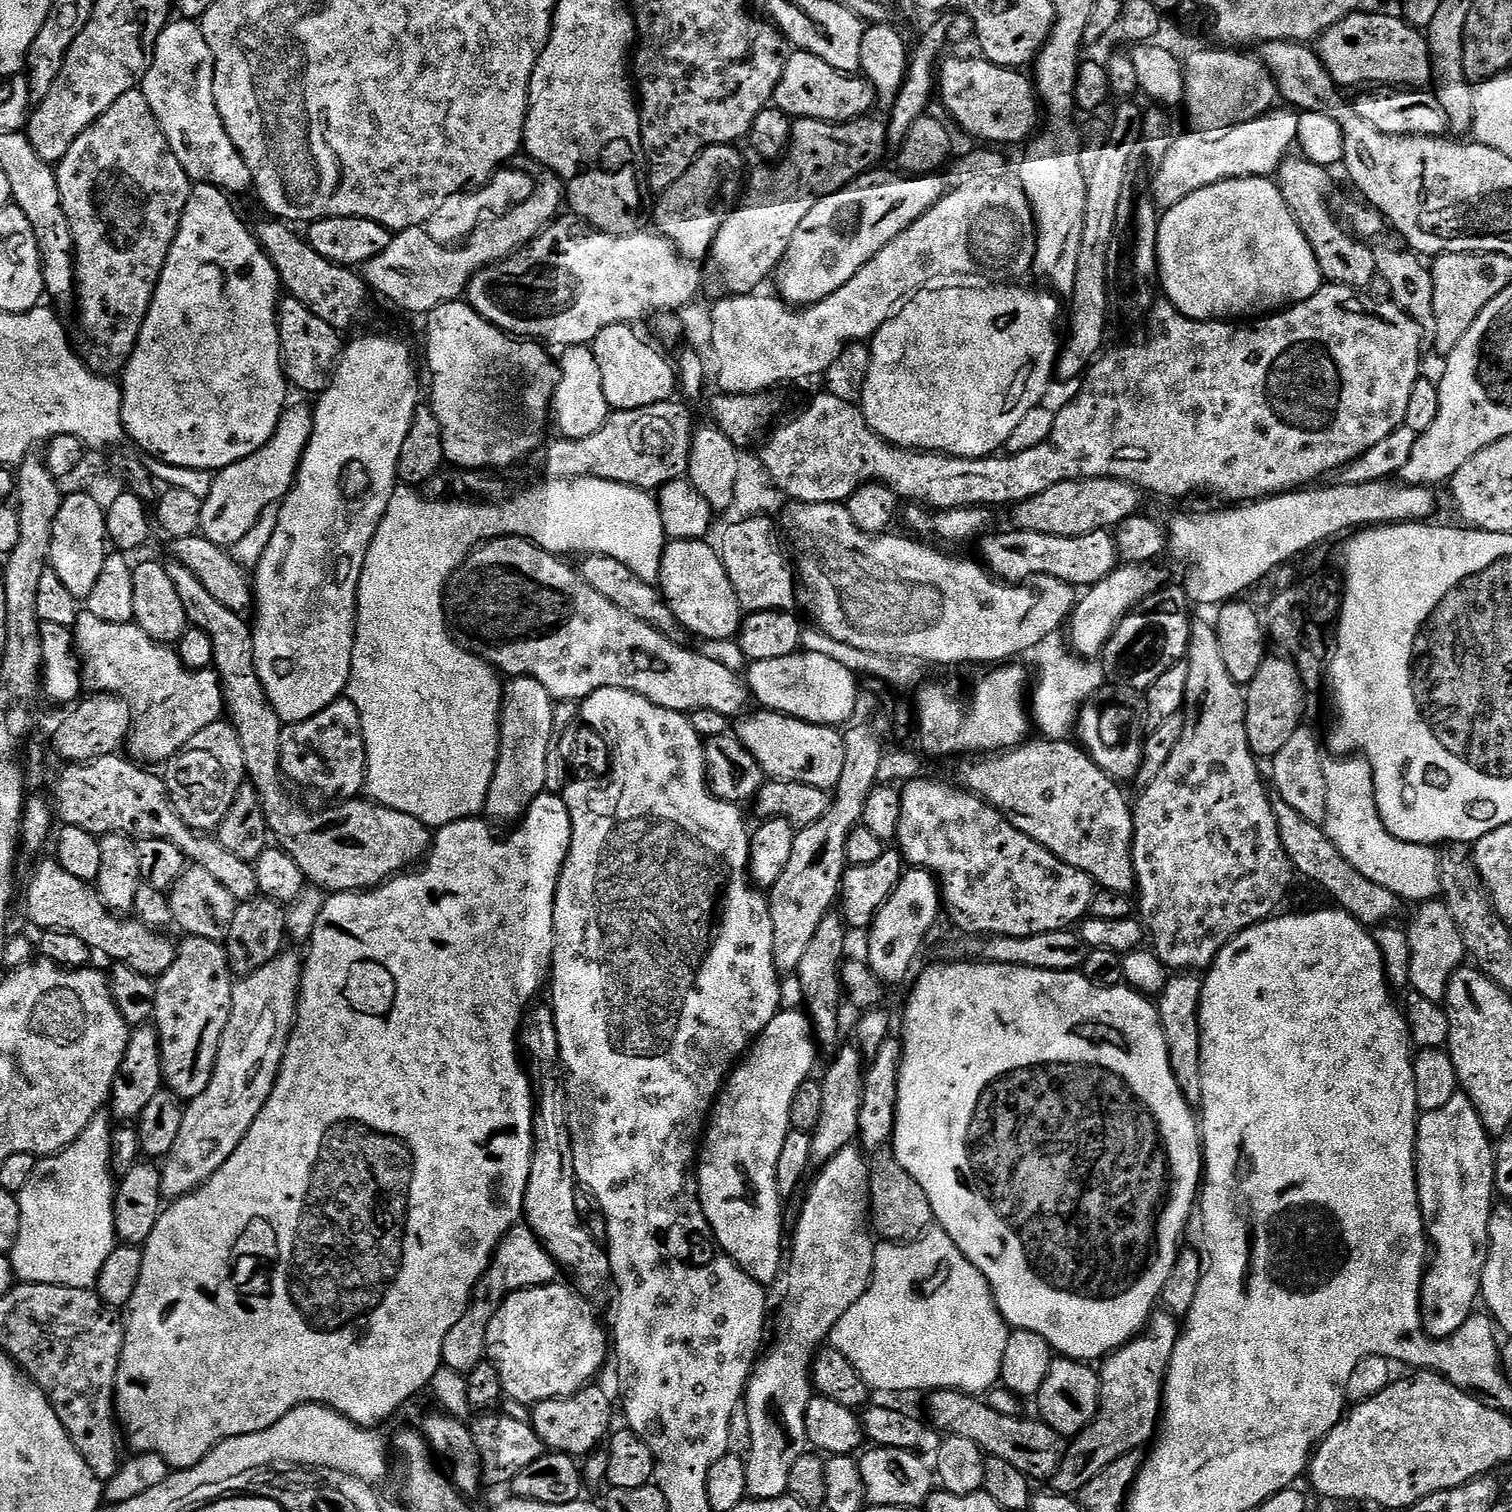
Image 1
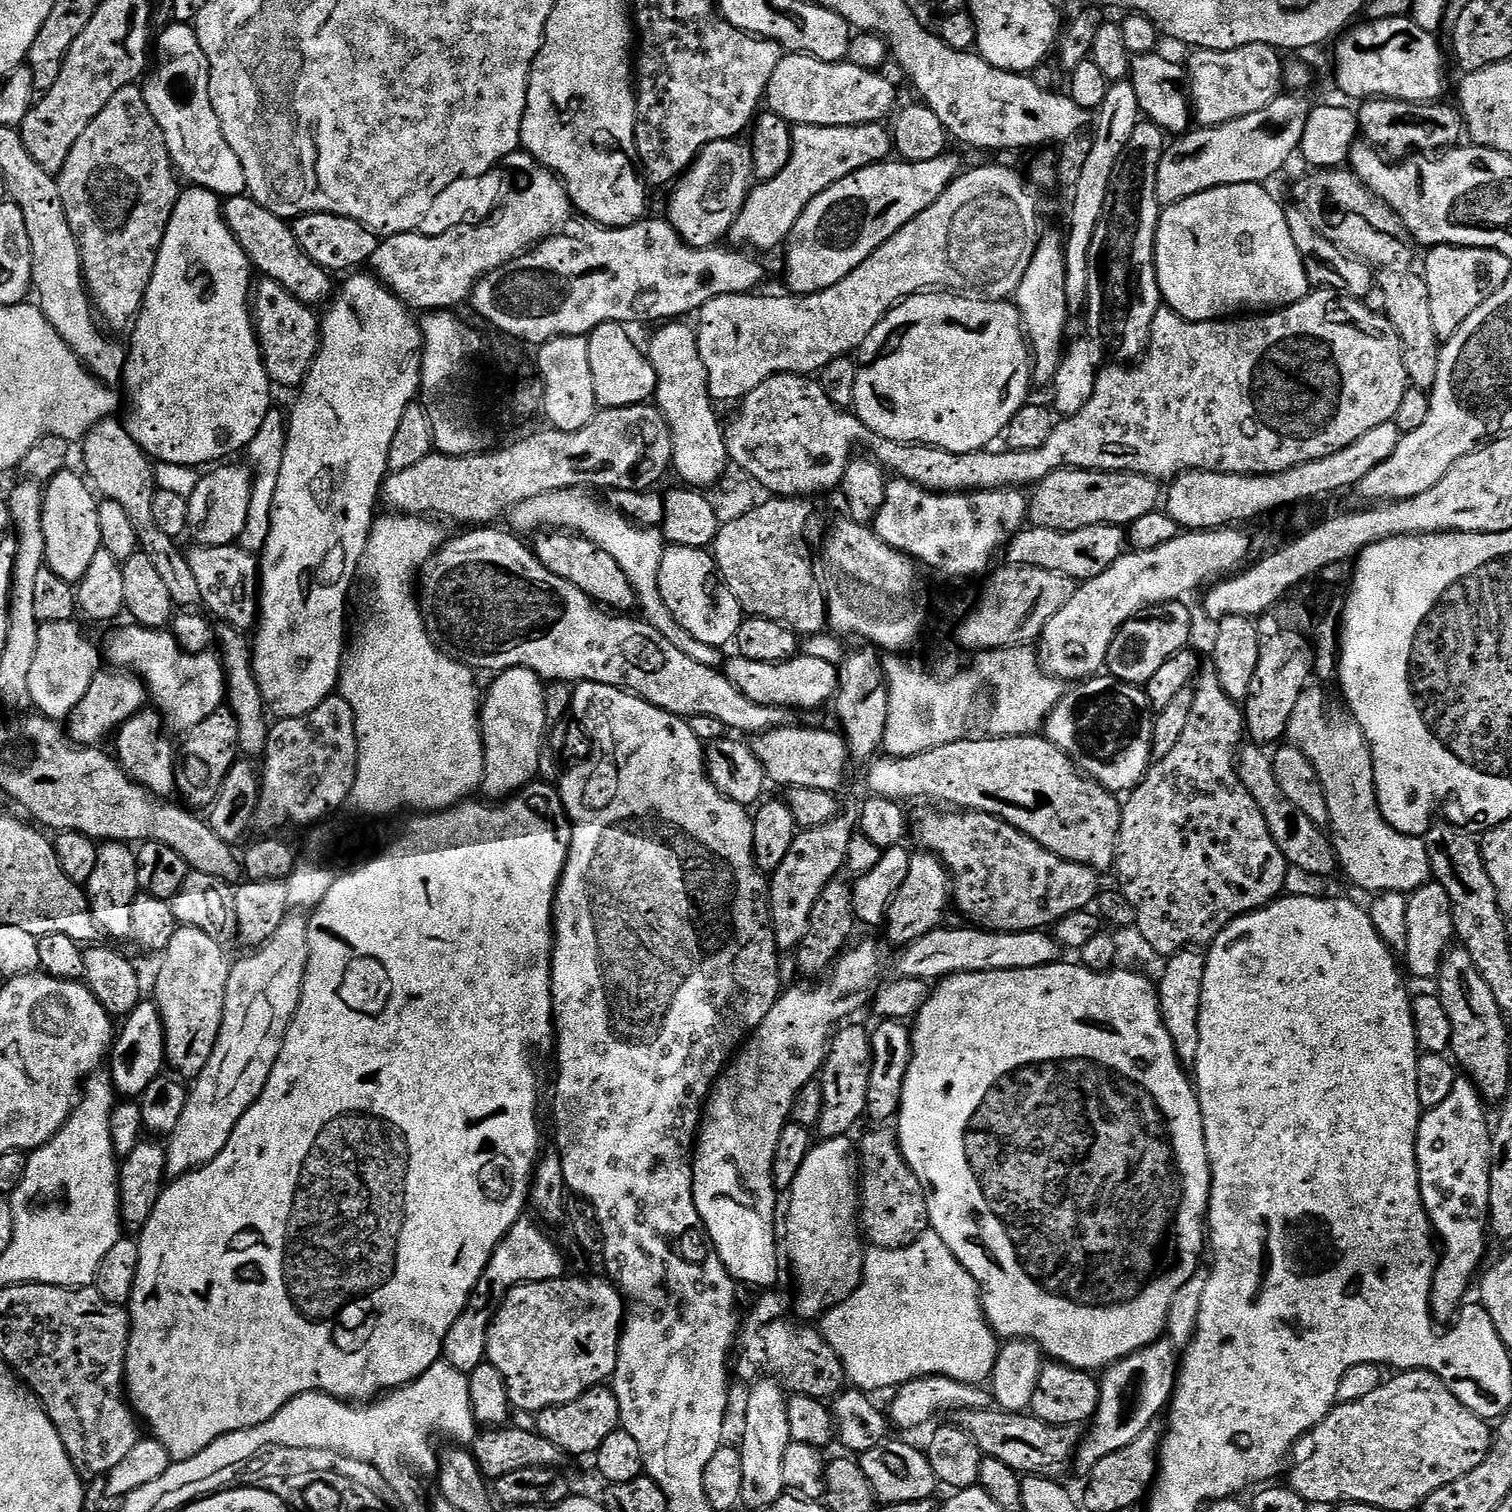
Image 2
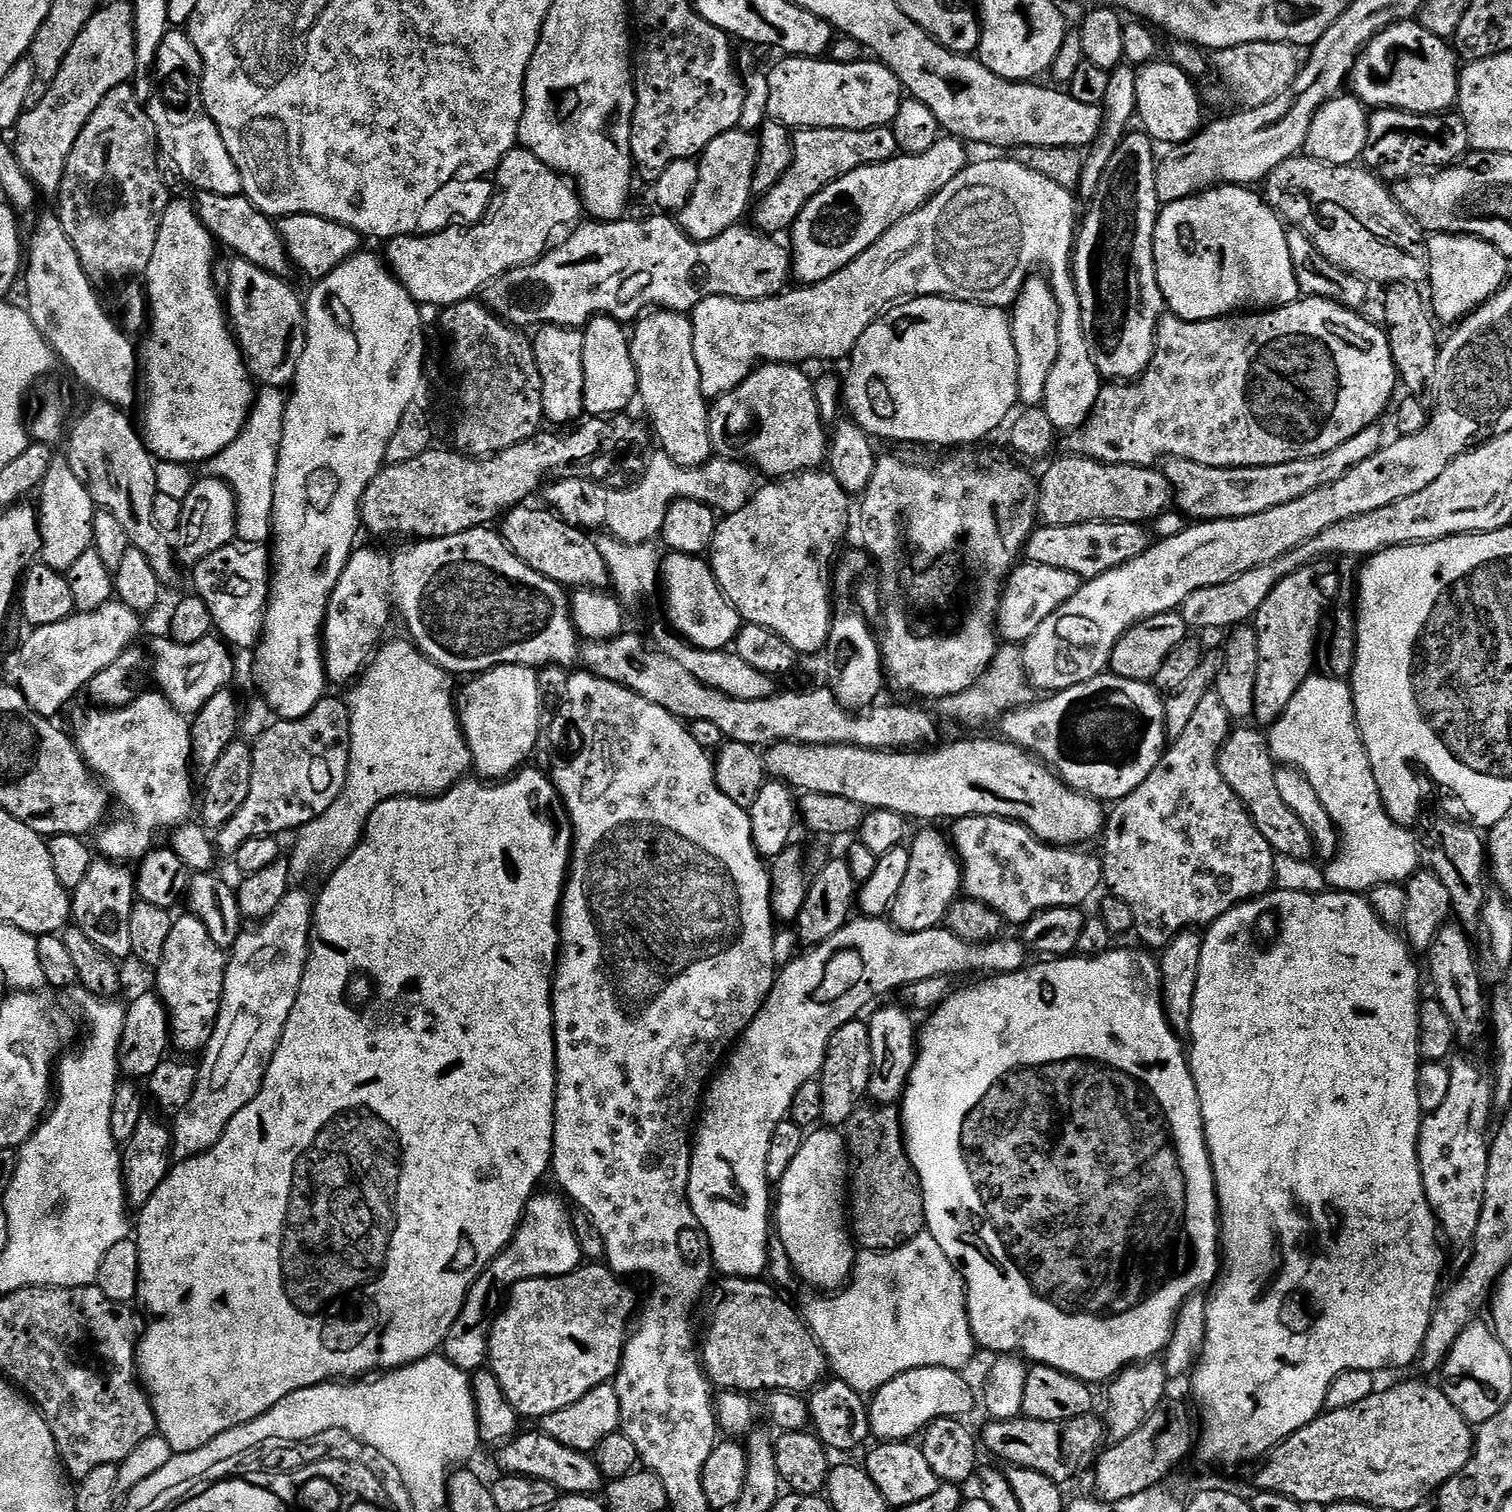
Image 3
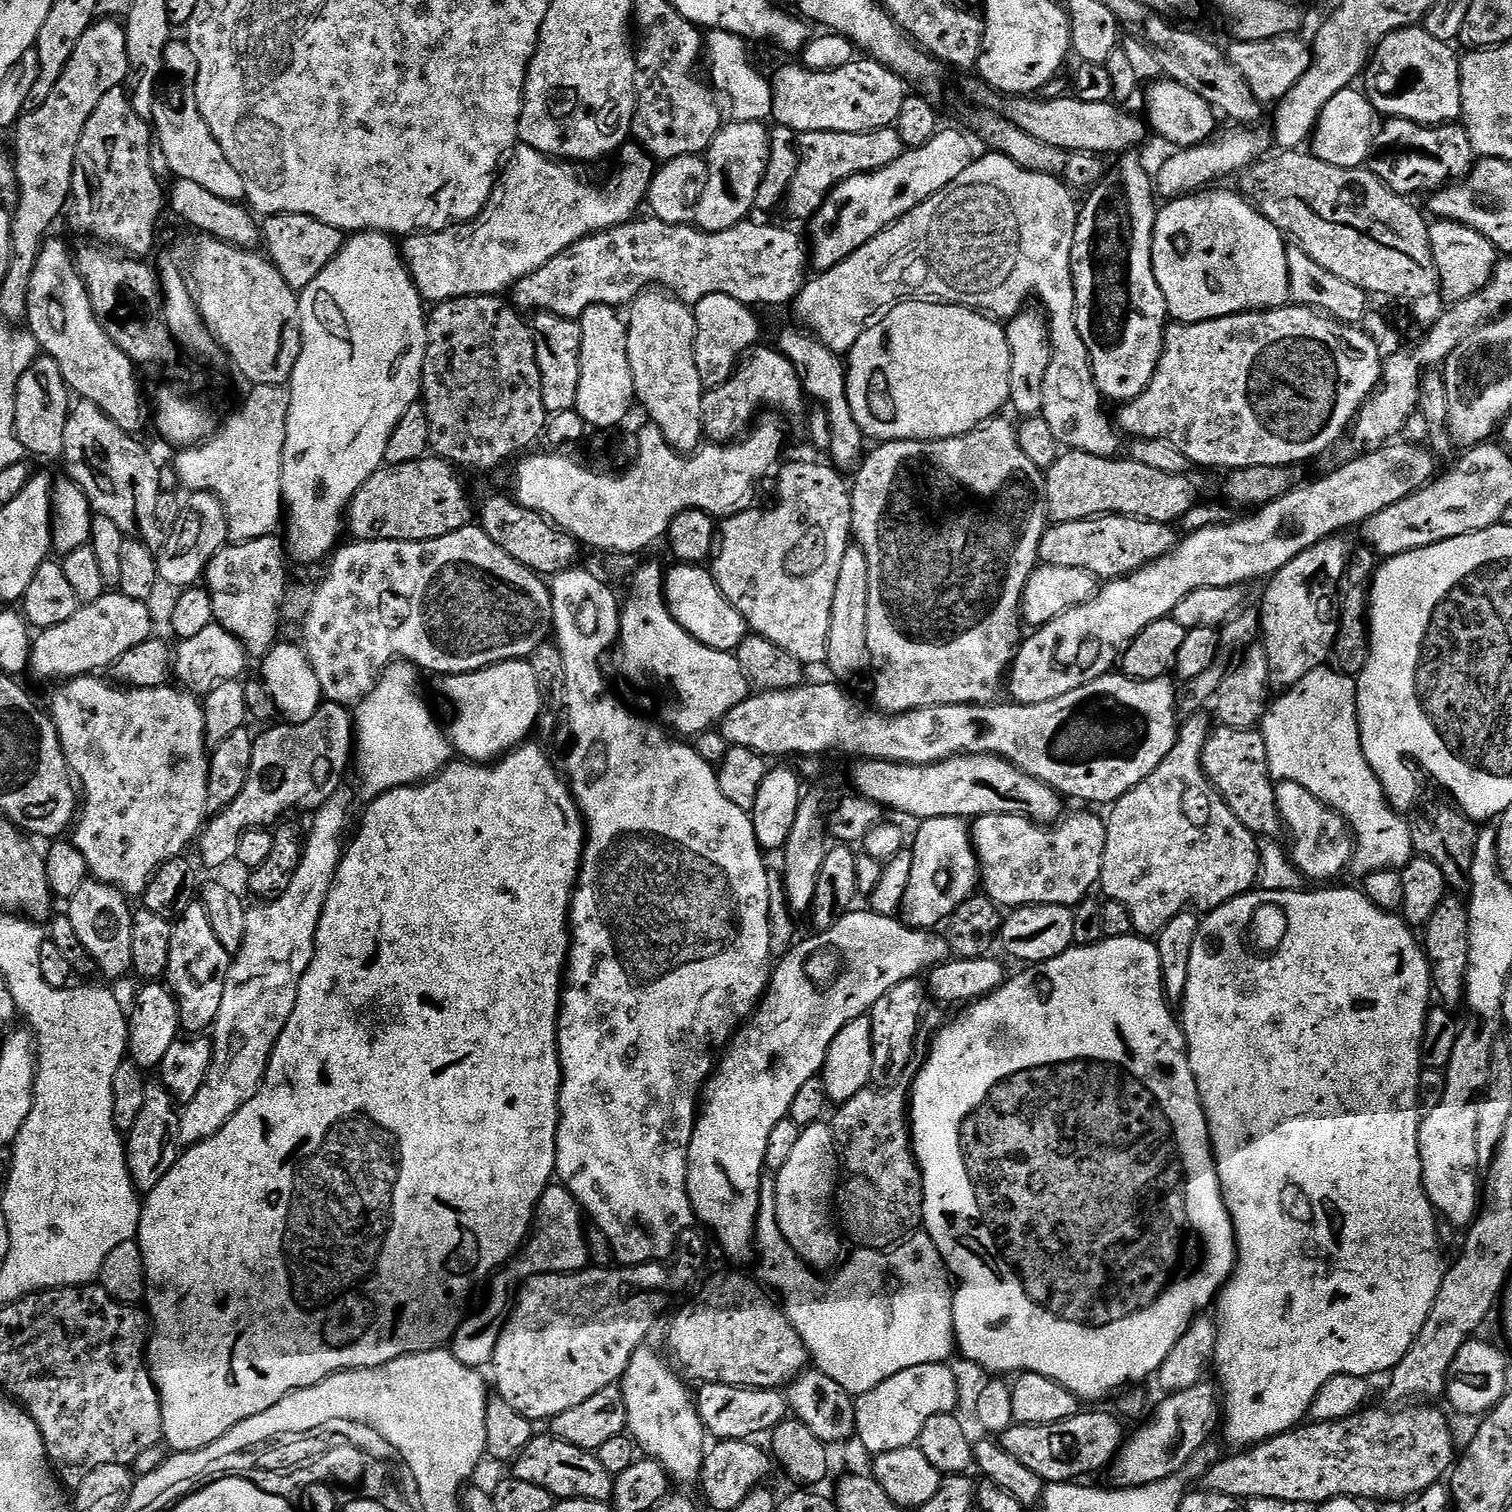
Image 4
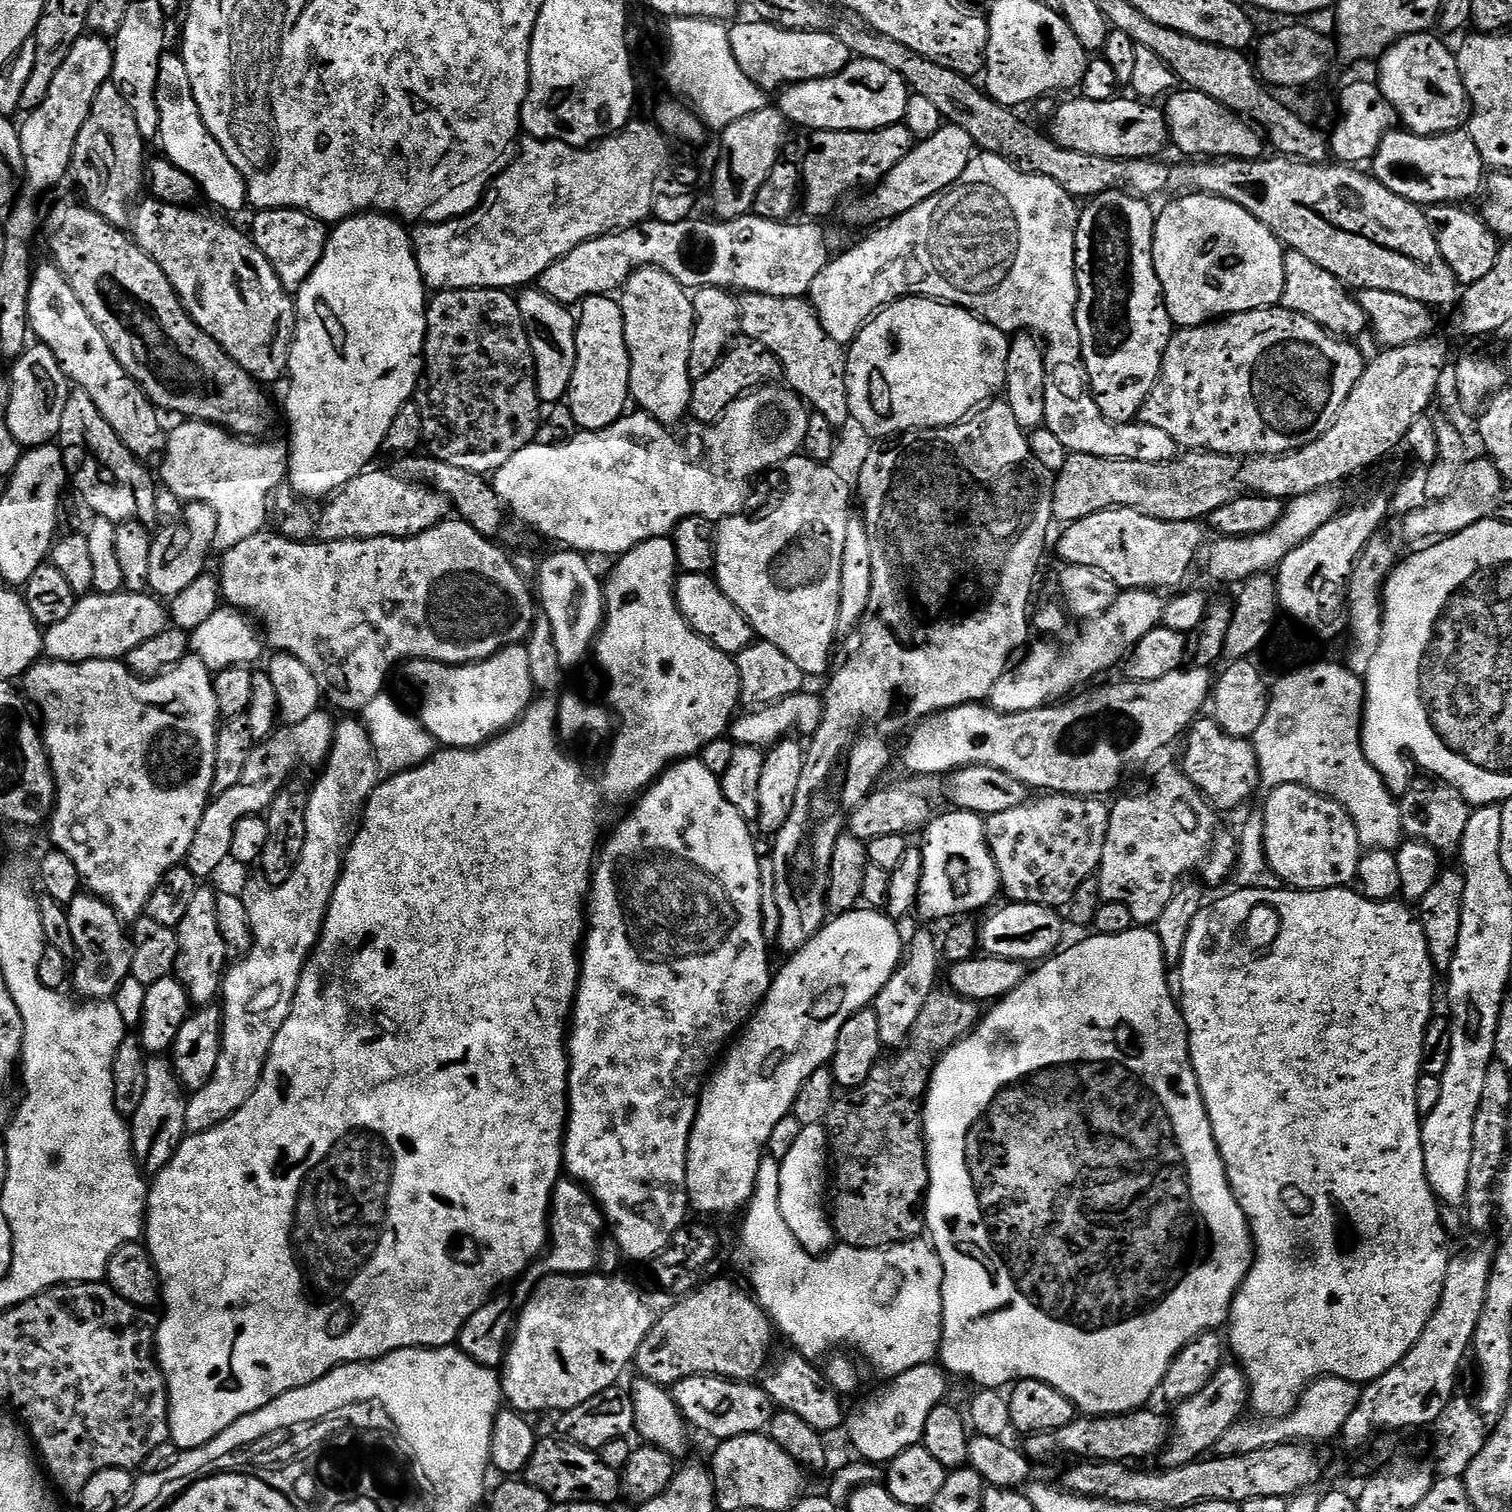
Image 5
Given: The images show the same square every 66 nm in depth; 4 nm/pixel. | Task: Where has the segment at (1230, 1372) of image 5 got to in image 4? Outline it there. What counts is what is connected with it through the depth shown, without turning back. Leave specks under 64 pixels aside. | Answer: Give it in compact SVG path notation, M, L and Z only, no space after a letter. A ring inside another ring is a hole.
M1210 1382L1190 1390L1169 1393L1156 1410L1150 1424L1121 1448L1110 1468L1112 1483L1117 1489L1142 1488L1162 1481L1186 1466L1194 1453L1211 1441L1222 1422L1222 1398Z

